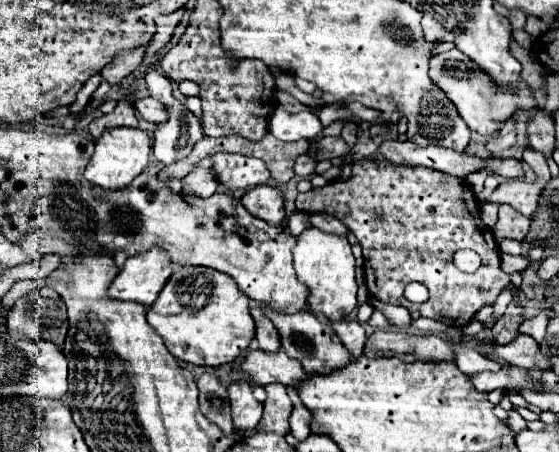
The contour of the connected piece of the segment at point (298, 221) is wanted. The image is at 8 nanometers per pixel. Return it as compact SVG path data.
M295 213L295 215L291 215L291 217L287 219L287 227L289 227L291 235L297 237L303 229L311 227L311 225L309 225L309 217L307 217L307 213Z

